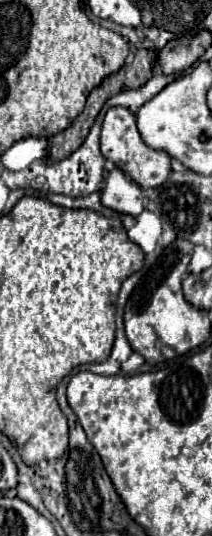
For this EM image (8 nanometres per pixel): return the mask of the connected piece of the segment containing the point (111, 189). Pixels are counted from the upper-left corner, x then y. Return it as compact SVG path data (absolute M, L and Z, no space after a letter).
M120 166L108 170L104 182L106 186L102 190L102 204L106 208L130 216L138 216L144 210L144 196L140 186Z

